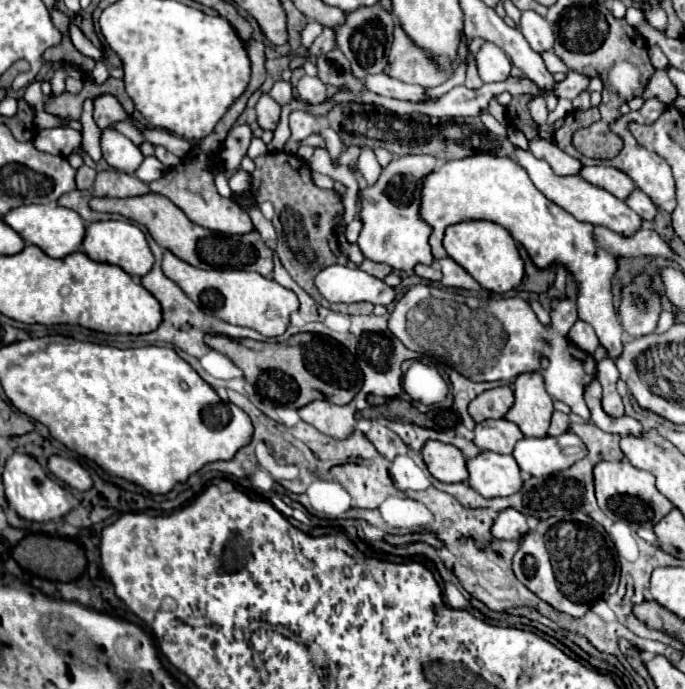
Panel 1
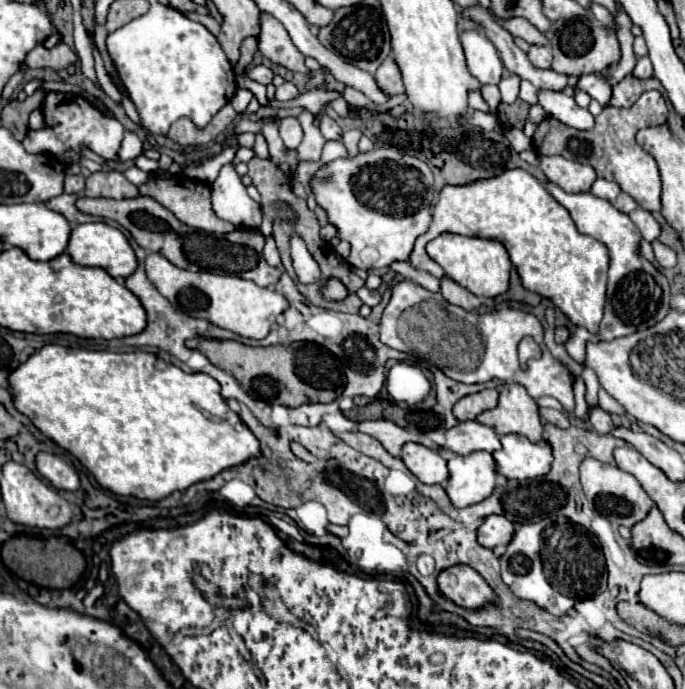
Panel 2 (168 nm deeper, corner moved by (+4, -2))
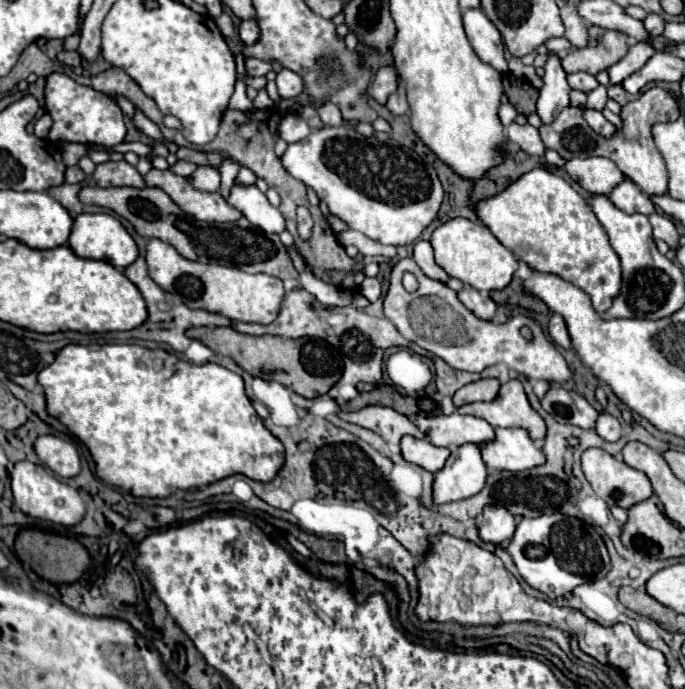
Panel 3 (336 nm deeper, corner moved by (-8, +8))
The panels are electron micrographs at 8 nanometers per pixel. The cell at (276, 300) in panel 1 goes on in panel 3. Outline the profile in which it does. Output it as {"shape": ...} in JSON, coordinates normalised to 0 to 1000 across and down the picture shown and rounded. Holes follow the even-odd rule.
{"shape":[[[216,348],[213,383],[216,383],[216,401],[239,424],[260,427],[274,447],[315,453],[336,464],[394,470],[406,459],[415,433],[415,415],[409,403],[391,398],[359,398],[342,386],[280,380],[263,372],[248,354],[236,348]]]}

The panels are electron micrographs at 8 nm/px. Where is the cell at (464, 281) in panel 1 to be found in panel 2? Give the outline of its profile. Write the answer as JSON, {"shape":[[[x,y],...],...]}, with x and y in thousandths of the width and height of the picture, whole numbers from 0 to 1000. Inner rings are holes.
{"shape":[[[648,401],[645,403],[645,430],[666,444],[674,444],[677,450],[692,450],[701,444],[701,433],[692,430],[686,421],[677,421],[677,415],[672,415],[669,409],[660,409],[660,403]]]}

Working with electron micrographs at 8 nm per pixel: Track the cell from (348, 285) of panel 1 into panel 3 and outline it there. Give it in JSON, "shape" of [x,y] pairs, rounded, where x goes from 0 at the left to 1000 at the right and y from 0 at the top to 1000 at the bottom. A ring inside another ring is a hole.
{"shape":[[[531,403],[531,409],[526,412],[526,427],[534,430],[540,438],[549,438],[555,433],[555,409],[549,403]]]}

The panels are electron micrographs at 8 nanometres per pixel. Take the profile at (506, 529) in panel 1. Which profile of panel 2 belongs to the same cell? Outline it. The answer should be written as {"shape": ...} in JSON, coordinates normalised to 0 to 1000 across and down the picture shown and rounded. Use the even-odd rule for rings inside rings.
{"shape":[[[712,749],[707,761],[698,766],[698,787],[709,795],[739,792],[747,784],[750,761],[736,749]]]}

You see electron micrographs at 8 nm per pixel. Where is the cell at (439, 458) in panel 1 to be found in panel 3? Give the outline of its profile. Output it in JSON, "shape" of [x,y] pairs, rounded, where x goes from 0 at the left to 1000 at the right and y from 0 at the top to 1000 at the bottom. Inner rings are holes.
{"shape":[[[590,633],[584,639],[584,650],[587,650],[587,665],[593,671],[610,673],[610,676],[616,676],[619,682],[625,682],[631,688],[639,685],[639,682],[645,682],[651,665],[657,662],[654,650],[631,647],[622,636],[610,639],[604,633]]]}

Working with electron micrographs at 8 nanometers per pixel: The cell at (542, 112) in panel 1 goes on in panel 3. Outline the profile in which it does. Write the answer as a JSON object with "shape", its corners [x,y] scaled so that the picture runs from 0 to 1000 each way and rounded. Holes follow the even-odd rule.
{"shape":[[[747,177],[747,180],[739,186],[739,197],[742,197],[750,209],[756,209],[768,224],[794,229],[797,215],[794,215],[794,209],[791,209],[791,203],[788,203],[785,189],[777,186],[774,180],[756,183],[753,177]]]}

